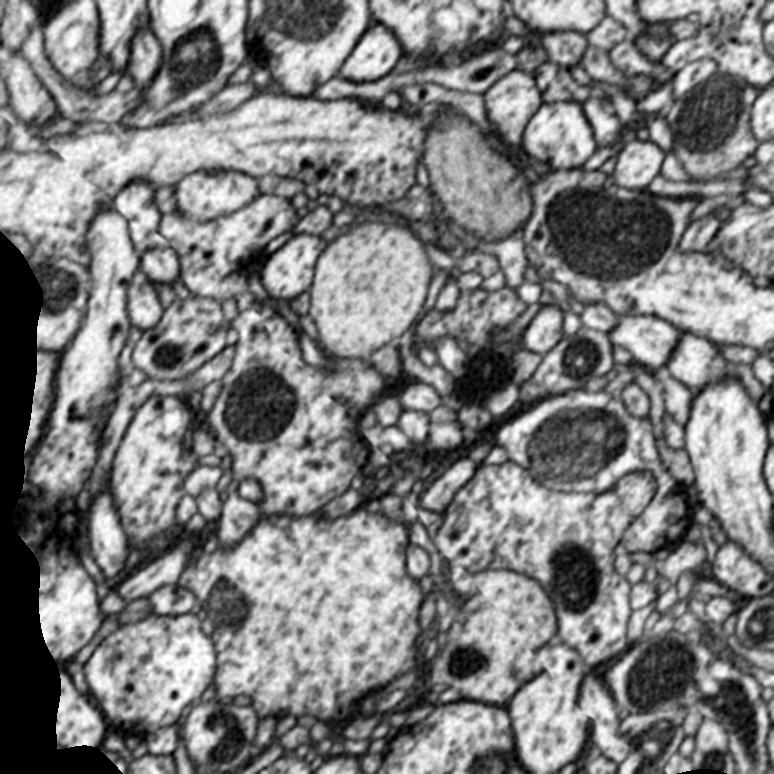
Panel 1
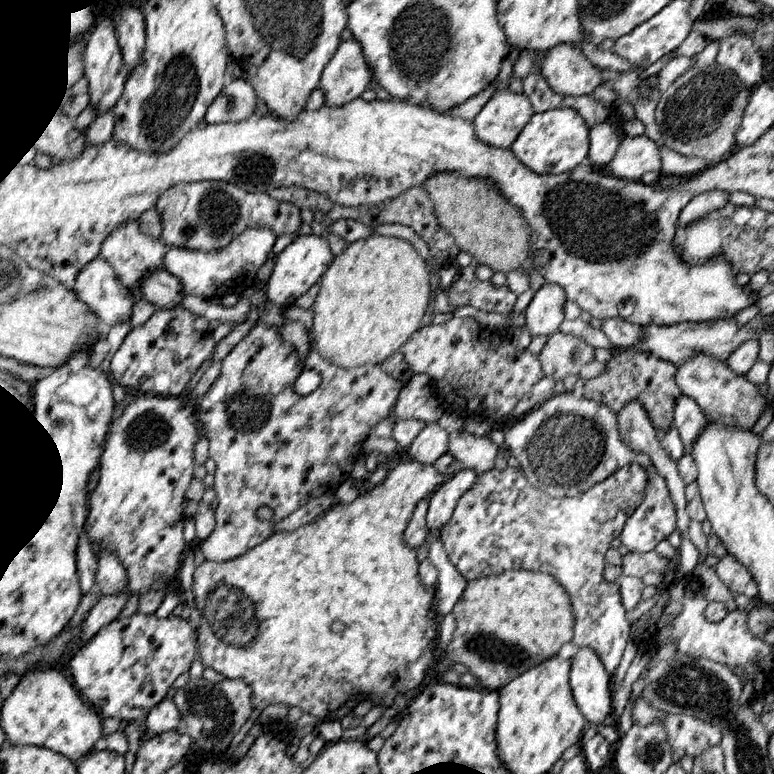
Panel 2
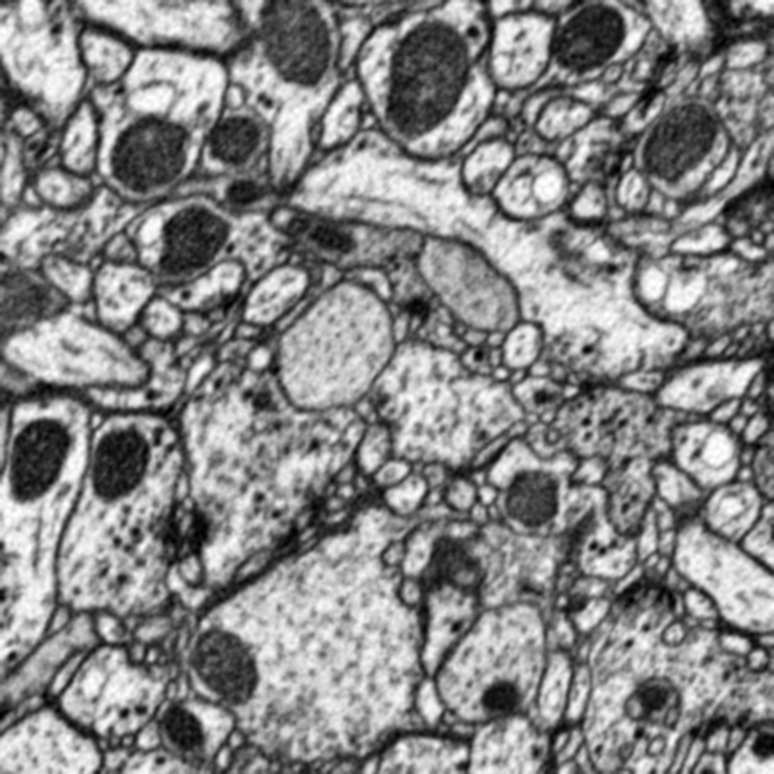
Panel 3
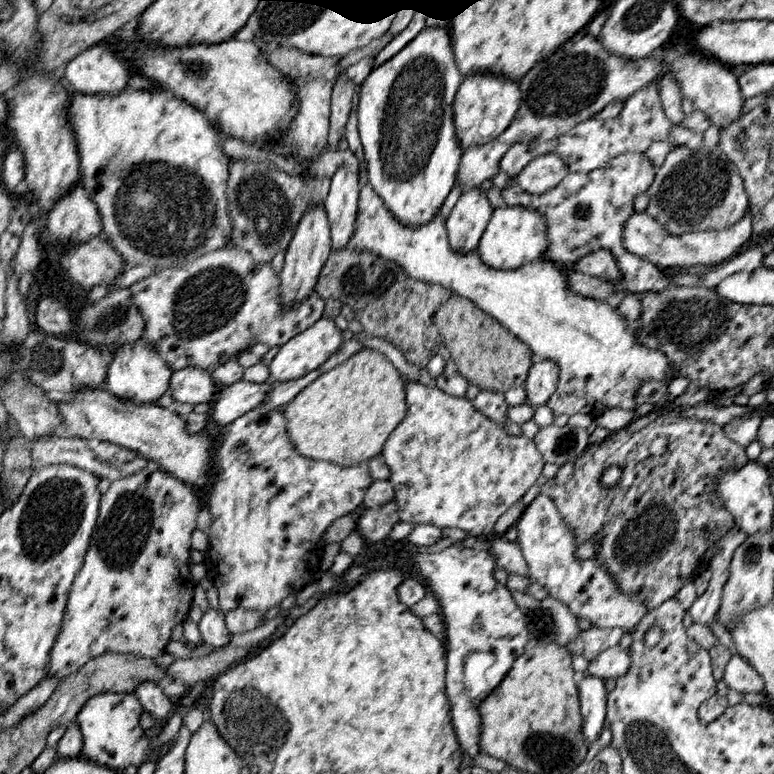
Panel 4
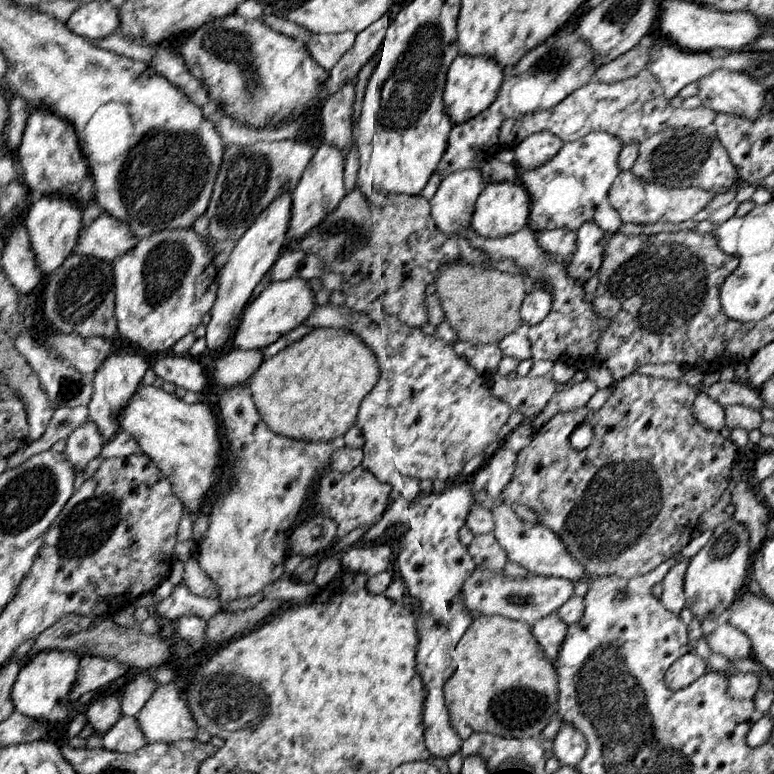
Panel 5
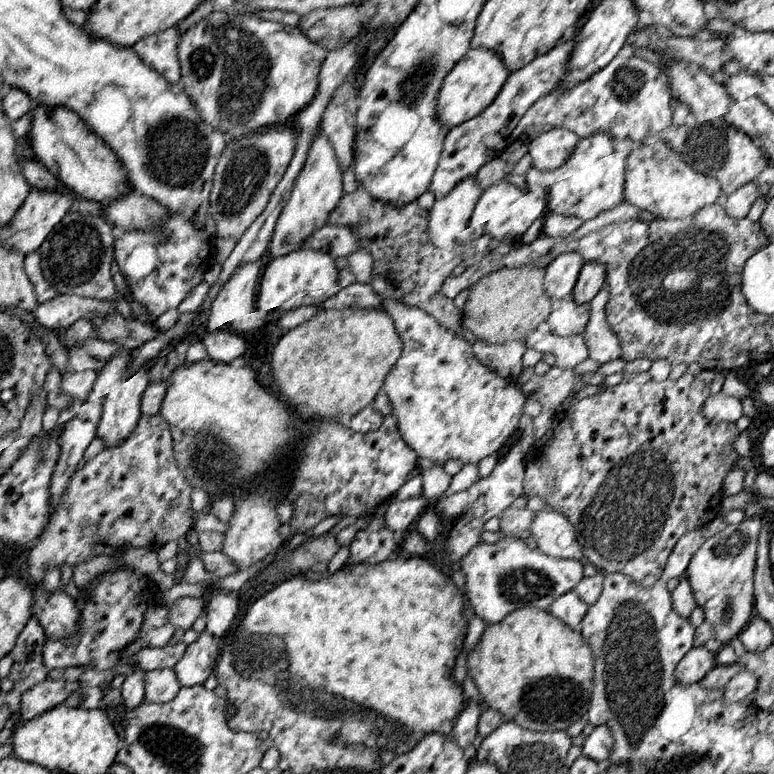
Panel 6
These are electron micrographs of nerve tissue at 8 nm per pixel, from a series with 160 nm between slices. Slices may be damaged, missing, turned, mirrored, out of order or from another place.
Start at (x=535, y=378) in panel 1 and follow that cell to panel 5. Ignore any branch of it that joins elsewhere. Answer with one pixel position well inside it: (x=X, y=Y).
(x=528, y=395)

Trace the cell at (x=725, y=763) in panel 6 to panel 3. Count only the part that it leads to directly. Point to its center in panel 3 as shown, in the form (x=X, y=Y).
(x=626, y=652)

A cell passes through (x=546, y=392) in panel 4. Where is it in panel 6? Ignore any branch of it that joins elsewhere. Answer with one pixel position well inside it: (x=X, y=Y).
(x=560, y=277)

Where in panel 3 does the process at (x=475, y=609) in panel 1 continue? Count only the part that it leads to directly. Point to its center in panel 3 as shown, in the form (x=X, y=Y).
(x=498, y=668)

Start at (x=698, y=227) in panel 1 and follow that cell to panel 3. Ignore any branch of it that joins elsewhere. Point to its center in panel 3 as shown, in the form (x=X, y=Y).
(x=715, y=238)

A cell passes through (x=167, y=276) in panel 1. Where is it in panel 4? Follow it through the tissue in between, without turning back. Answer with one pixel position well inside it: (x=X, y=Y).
(x=193, y=387)

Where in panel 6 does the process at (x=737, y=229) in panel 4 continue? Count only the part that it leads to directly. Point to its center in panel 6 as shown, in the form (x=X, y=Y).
(x=657, y=180)

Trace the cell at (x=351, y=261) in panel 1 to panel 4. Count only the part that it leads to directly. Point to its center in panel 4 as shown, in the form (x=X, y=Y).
(x=342, y=416)

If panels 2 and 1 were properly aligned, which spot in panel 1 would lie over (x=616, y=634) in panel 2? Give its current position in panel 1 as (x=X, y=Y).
(x=614, y=636)

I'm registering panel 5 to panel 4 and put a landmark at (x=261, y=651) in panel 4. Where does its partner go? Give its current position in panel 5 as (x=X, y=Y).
(x=233, y=626)

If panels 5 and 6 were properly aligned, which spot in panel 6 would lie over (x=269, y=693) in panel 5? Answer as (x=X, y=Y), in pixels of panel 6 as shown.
(x=277, y=645)

